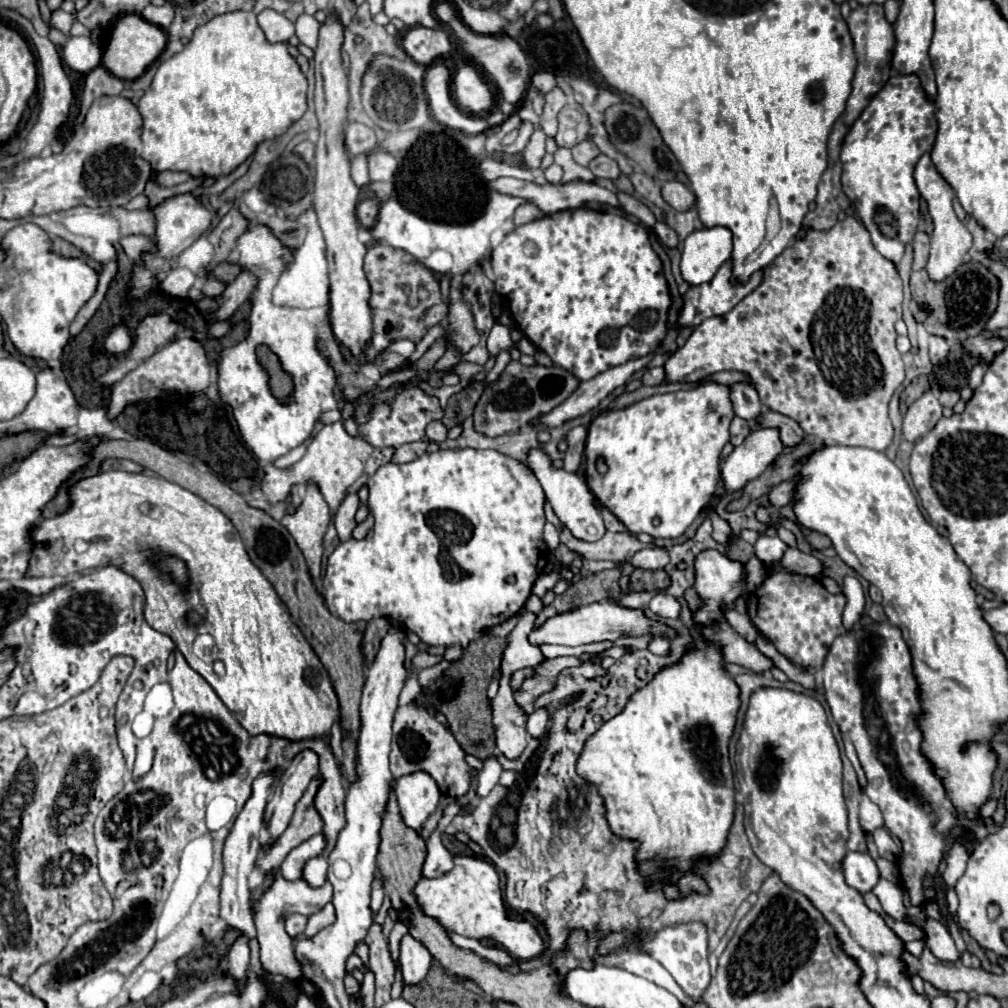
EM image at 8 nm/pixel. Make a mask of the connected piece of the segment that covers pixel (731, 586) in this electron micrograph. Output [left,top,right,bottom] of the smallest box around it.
[694,550,744,624]

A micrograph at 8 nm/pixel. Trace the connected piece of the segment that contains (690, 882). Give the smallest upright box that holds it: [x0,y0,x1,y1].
[664,874,708,898]

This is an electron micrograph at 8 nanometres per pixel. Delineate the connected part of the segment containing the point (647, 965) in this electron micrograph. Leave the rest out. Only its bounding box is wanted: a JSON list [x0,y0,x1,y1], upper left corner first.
[590,950,692,1006]

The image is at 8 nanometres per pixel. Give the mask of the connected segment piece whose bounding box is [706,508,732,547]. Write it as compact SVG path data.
M706 508L707 517L710 518L713 526L712 537L719 544L727 547L732 536L732 530L726 520L722 520L720 516L716 516L714 508Z

